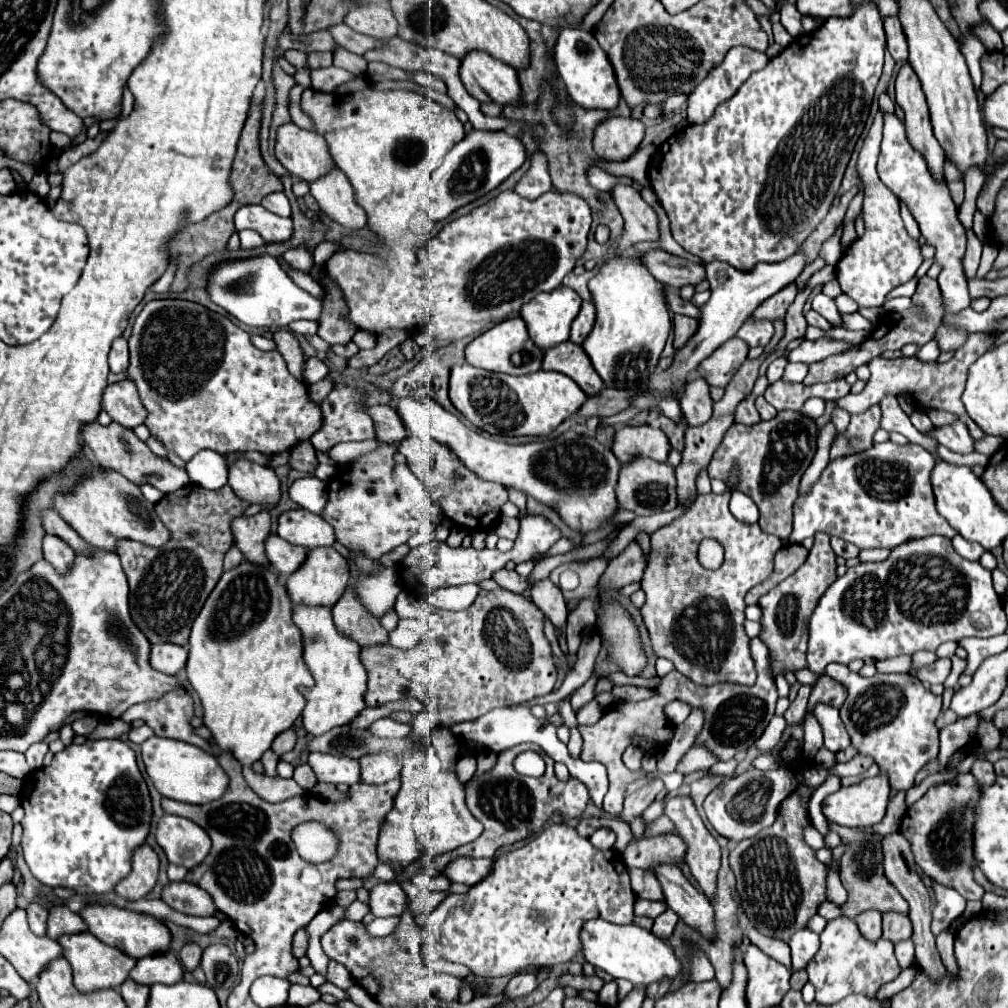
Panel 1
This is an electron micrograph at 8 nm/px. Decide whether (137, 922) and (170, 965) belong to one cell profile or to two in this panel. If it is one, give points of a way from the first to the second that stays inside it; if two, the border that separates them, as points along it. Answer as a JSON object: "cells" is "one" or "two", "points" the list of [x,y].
{"cells":"two","points":[[137,960],[142,959],[143,957],[148,957],[149,955],[160,955],[161,953],[170,952]]}

